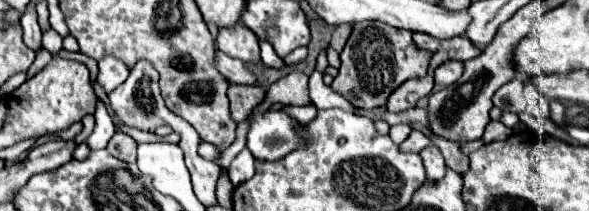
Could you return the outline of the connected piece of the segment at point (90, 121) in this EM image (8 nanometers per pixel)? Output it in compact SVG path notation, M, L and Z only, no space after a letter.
M88 114L82 119L83 129L82 131L74 138L77 145L84 143L85 140L92 133L95 126L95 117L93 114Z

